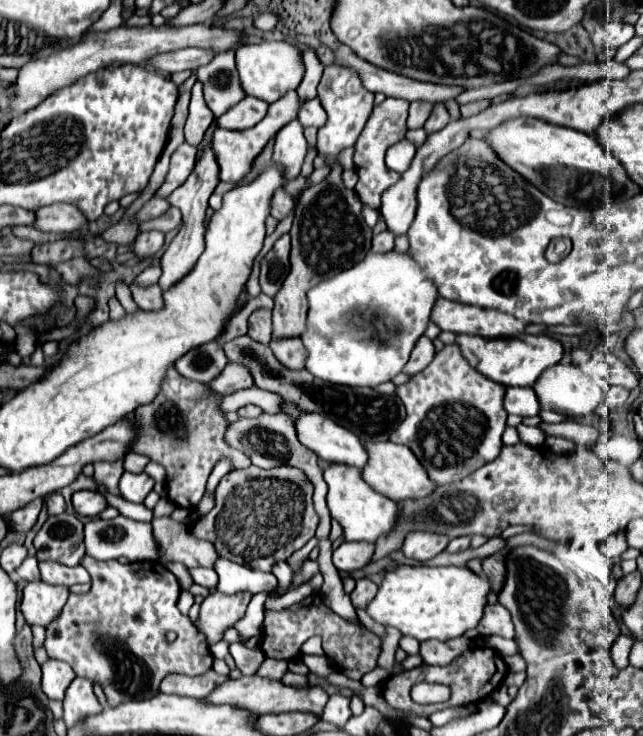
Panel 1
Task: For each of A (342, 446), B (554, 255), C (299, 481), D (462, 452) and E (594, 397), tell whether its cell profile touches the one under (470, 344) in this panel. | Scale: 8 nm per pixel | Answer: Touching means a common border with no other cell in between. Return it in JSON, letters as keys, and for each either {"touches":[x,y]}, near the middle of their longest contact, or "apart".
{"A":"apart","B":"apart","C":"apart","D":{"touches":[477,369]},"E":{"touches":[544,371]}}

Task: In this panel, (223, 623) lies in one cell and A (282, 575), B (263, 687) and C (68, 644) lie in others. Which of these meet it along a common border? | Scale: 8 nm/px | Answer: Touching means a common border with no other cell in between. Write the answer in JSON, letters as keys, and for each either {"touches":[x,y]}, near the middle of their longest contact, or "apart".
{"A":"apart","B":"apart","C":{"touches":[202,634]}}

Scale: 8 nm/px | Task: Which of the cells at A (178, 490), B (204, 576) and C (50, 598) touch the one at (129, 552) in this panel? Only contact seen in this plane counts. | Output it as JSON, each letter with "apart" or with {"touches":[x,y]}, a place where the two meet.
{"A":"apart","B":"apart","C":"apart"}

